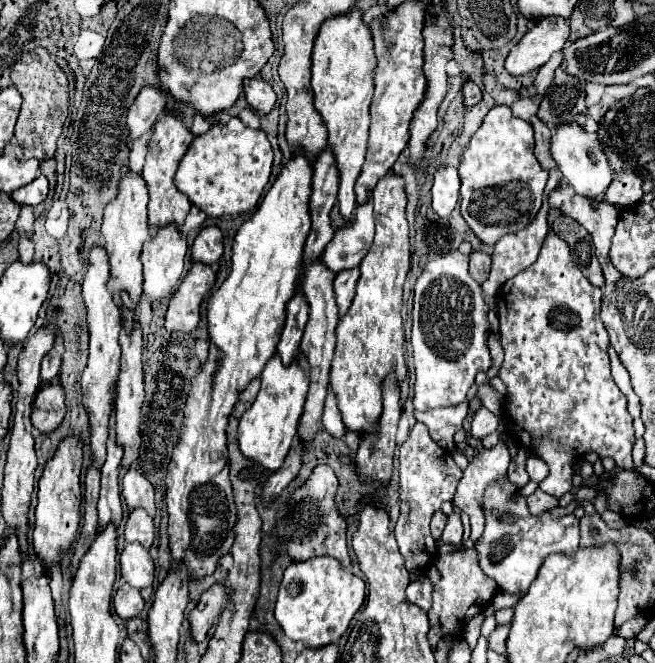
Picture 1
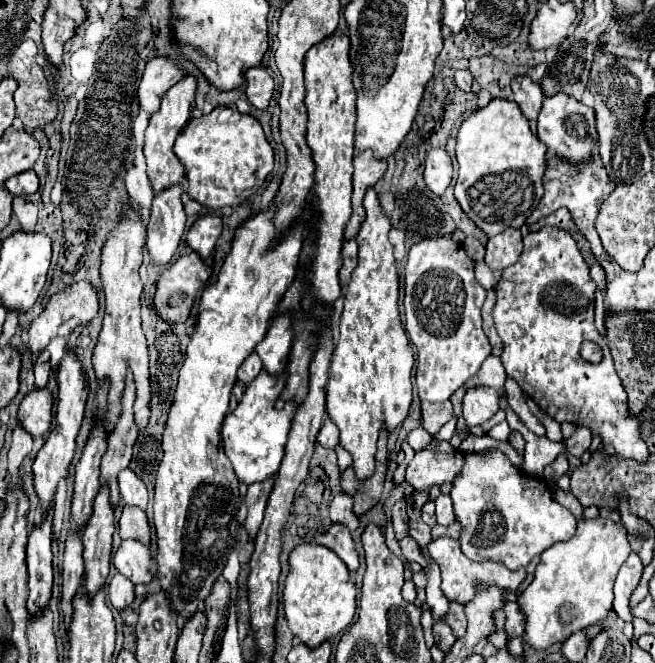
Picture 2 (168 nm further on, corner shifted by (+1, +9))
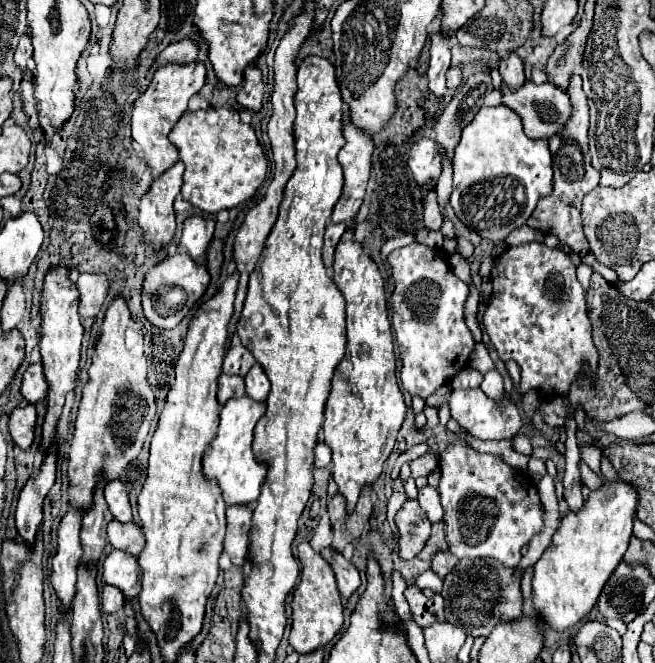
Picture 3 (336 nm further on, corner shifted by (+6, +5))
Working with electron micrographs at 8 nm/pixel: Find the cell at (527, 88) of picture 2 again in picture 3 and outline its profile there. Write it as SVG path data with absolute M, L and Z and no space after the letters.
M510 54L508 58L504 58L500 62L500 76L504 84L508 84L508 88L520 88L520 84L524 84L526 80L522 60L516 54Z

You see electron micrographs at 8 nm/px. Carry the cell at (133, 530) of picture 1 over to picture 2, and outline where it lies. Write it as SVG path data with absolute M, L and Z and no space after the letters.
M123 506L121 518L119 518L119 536L123 540L133 538L145 546L149 546L149 522L141 508L129 508Z

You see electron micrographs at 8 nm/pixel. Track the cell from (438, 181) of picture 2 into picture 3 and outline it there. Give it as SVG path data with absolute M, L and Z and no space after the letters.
M420 138L418 142L414 142L412 150L410 150L410 158L408 158L408 168L414 174L414 180L424 186L426 182L436 182L440 178L442 172L442 158L436 150L434 140L430 138Z

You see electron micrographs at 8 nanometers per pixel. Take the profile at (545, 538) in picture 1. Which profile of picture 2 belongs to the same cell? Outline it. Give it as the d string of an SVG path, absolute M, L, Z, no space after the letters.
M481 450L465 454L463 470L453 480L453 490L449 496L453 500L455 518L461 524L461 536L459 536L461 550L467 558L475 562L493 560L505 564L511 570L525 568L533 556L541 554L559 540L569 540L577 528L575 516L559 502L555 502L549 484L545 484L543 478L529 476L521 468L515 468L509 462L509 458L499 450Z

